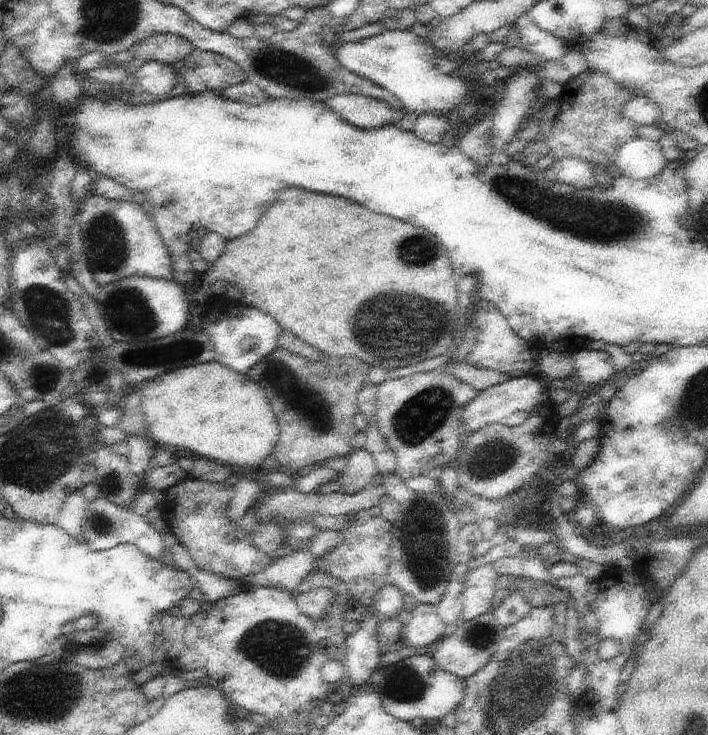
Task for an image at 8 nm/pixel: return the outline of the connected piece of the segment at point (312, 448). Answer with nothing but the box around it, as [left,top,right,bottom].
[247,347,371,470]

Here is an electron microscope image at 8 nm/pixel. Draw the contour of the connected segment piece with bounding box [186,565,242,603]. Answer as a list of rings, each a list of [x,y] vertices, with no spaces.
[[[196,565],[186,568],[196,581],[196,587],[205,595],[206,601],[215,603],[242,590],[242,583],[238,580],[218,576],[217,574],[204,572]]]

